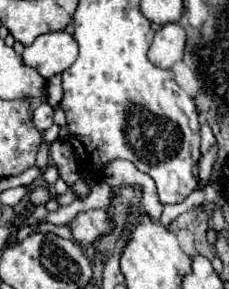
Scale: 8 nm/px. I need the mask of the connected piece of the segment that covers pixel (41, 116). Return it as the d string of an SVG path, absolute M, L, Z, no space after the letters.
M46 101L40 103L40 105L32 111L32 121L34 121L34 127L36 127L38 131L46 131L46 129L54 123L52 117L54 117L54 109L52 109L52 105L48 105Z

